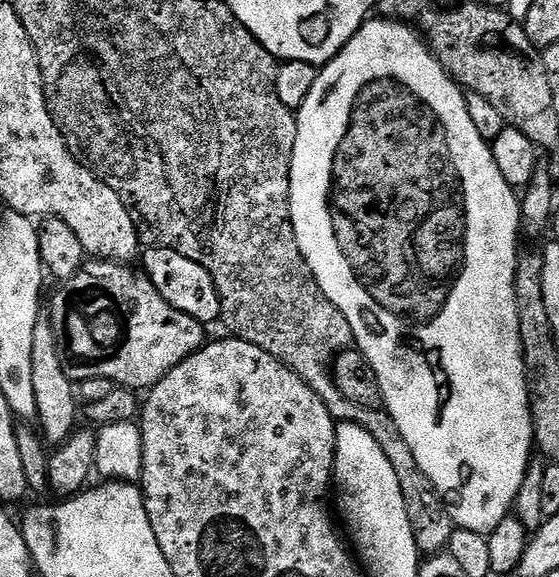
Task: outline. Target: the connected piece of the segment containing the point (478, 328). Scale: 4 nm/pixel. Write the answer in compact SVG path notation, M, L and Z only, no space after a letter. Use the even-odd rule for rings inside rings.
M379 17L369 18L368 22L358 29L358 33L354 33L351 41L330 62L323 64L319 68L314 81L314 89L310 89L310 97L306 97L306 101L300 106L300 110L296 115L296 144L292 154L290 205L292 206L294 233L296 234L302 257L307 261L308 268L311 269L313 277L318 281L322 293L326 293L328 300L334 305L338 305L342 317L346 317L346 321L350 321L350 329L352 330L355 346L364 354L366 361L370 361L370 365L378 377L383 410L387 411L388 416L394 421L394 425L398 425L398 433L402 433L402 437L406 437L406 445L410 445L410 453L414 453L414 461L418 461L422 473L426 473L426 477L430 477L432 486L440 492L440 500L444 502L446 513L452 518L453 524L456 527L470 529L474 533L482 533L483 535L498 529L498 521L507 519L513 514L516 498L518 497L518 488L522 486L522 477L526 473L529 463L534 458L532 414L528 404L526 373L524 372L524 362L522 361L522 341L518 337L518 309L514 305L516 260L518 258L516 235L518 239L518 236L521 234L520 199L514 188L506 185L505 179L502 178L502 172L498 170L498 165L494 165L491 146L478 134L478 129L474 129L474 125L470 121L470 113L466 113L466 95L460 84L455 83L448 77L447 73L444 72L443 65L428 50L427 42L409 24L397 23L393 20Z

